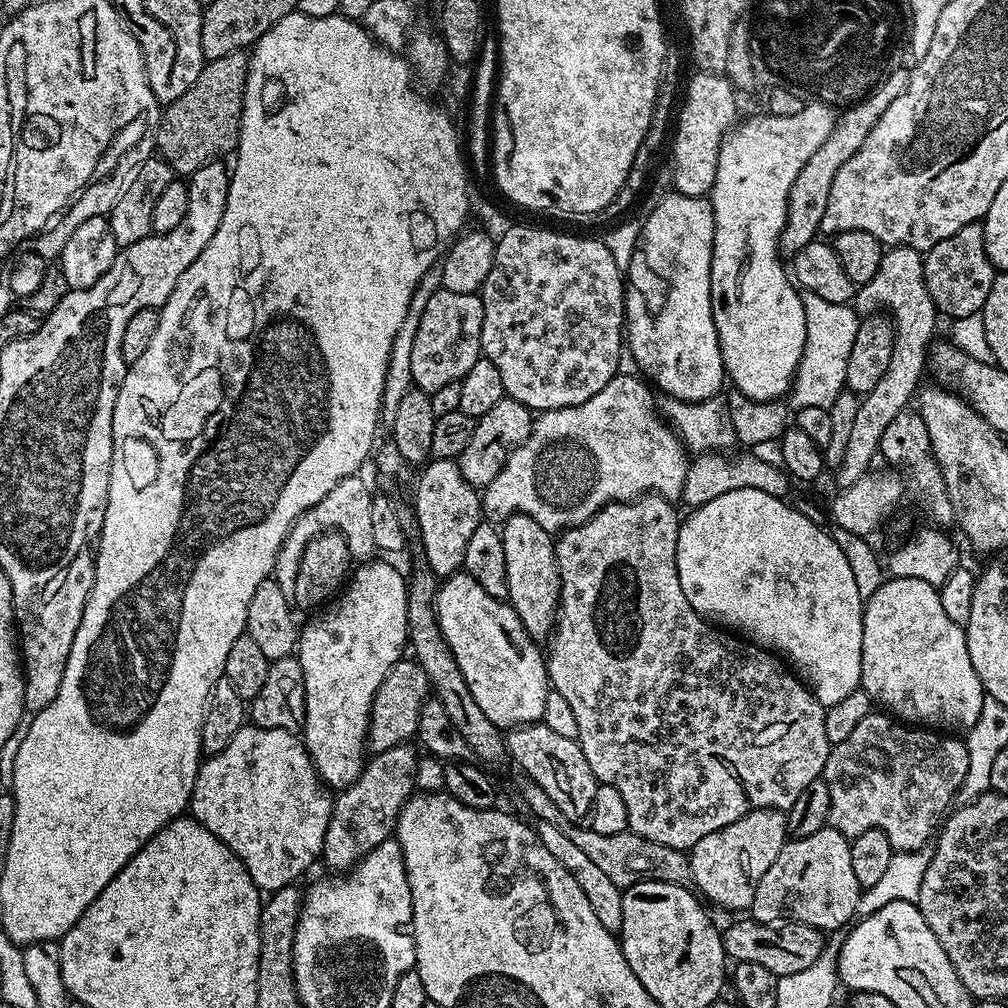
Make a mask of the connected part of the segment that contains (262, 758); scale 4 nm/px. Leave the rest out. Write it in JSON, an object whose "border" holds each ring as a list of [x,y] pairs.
{"border":[[[248,722],[230,738],[226,750],[201,763],[196,771],[190,812],[242,861],[257,889],[271,894],[289,887],[316,859],[321,859],[334,811],[333,797],[328,797],[327,791],[303,739],[295,731],[259,728]]]}

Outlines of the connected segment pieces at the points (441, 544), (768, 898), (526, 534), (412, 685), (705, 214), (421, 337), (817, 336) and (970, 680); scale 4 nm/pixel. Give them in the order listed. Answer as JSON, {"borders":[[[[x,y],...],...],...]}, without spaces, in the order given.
{"borders":[[[[432,460],[423,467],[418,482],[418,526],[428,565],[438,578],[455,575],[462,567],[466,542],[480,523],[482,500],[477,489],[462,478],[459,463],[453,460]]],[[[831,826],[819,828],[806,838],[789,839],[778,858],[774,858],[770,870],[756,883],[751,919],[759,924],[808,924],[821,930],[842,927],[851,916],[857,915],[856,907],[862,895],[850,862],[851,849],[849,837]]],[[[515,515],[502,526],[504,549],[506,550],[507,603],[524,623],[529,636],[543,642],[556,624],[556,611],[560,608],[560,572],[557,563],[556,545],[553,533],[547,532],[534,518]]],[[[402,658],[386,674],[380,689],[372,698],[372,709],[368,714],[366,748],[369,753],[385,752],[411,739],[419,726],[419,712],[424,704],[430,685],[422,666],[415,659]]],[[[671,195],[658,201],[653,206],[652,213],[643,217],[642,242],[636,245],[626,269],[626,348],[627,351],[632,351],[637,366],[641,368],[639,371],[661,393],[669,392],[679,402],[703,402],[719,397],[720,387],[726,384],[724,354],[720,349],[716,317],[712,314],[710,298],[714,214],[711,203],[705,197]]],[[[441,287],[426,302],[421,320],[418,322],[417,333],[414,334],[413,350],[410,357],[410,370],[413,383],[429,394],[442,389],[447,383],[454,383],[474,366],[474,362],[481,359],[480,335],[482,334],[483,299],[477,294],[456,294],[454,290]]],[[[801,291],[800,301],[806,314],[806,342],[790,383],[790,397],[793,406],[801,410],[829,409],[848,383],[846,370],[850,362],[850,350],[854,350],[862,320],[852,304],[826,302],[826,298],[813,292]]],[[[892,576],[885,579],[881,588],[866,600],[862,626],[860,688],[877,705],[885,704],[880,706],[904,722],[919,722],[924,726],[945,724],[948,727],[945,729],[948,730],[967,730],[974,726],[974,722],[978,722],[986,693],[980,676],[974,670],[974,662],[970,662],[965,629],[950,620],[946,610],[942,608],[942,598],[933,581]]]]}

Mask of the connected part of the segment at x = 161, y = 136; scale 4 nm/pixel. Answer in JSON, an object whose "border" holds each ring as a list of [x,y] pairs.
{"border":[[[240,50],[217,60],[209,60],[205,63],[202,74],[198,74],[194,86],[190,86],[190,90],[186,90],[186,94],[182,94],[182,98],[178,98],[161,111],[160,122],[154,128],[154,148],[159,159],[169,164],[177,177],[191,177],[192,173],[220,154],[227,144],[232,146],[237,143],[240,135],[240,109],[244,103],[245,71],[246,56]]]}

